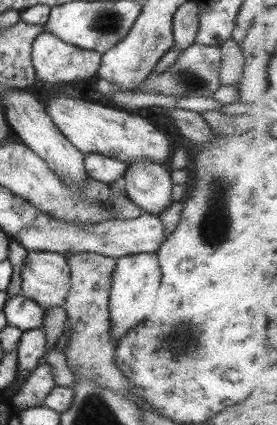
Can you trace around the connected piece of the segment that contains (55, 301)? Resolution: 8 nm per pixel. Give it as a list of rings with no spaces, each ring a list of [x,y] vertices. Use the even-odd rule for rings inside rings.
[[[26,251],[24,265],[20,267],[21,294],[37,303],[43,313],[50,307],[62,306],[64,297],[70,289],[70,276],[68,276],[68,264],[63,255],[50,251]]]

